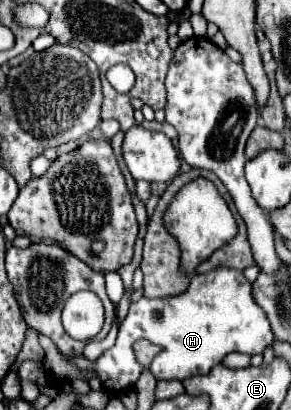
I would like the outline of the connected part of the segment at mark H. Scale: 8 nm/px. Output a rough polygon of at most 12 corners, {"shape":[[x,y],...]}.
{"shape":[[235,267],[185,293],[131,303],[97,361],[65,357],[107,393],[141,375],[133,343],[161,347],[161,379],[205,375],[273,343]]}

